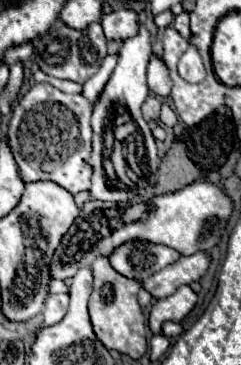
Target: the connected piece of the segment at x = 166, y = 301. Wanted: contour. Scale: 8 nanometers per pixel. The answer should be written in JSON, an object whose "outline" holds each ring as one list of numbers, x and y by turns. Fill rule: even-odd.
{"outline":[[182,285,180,289,176,289,170,297,154,301,150,309,150,331,154,335,162,333,164,321,180,323,192,311,194,305,196,305,196,293,188,285]]}

